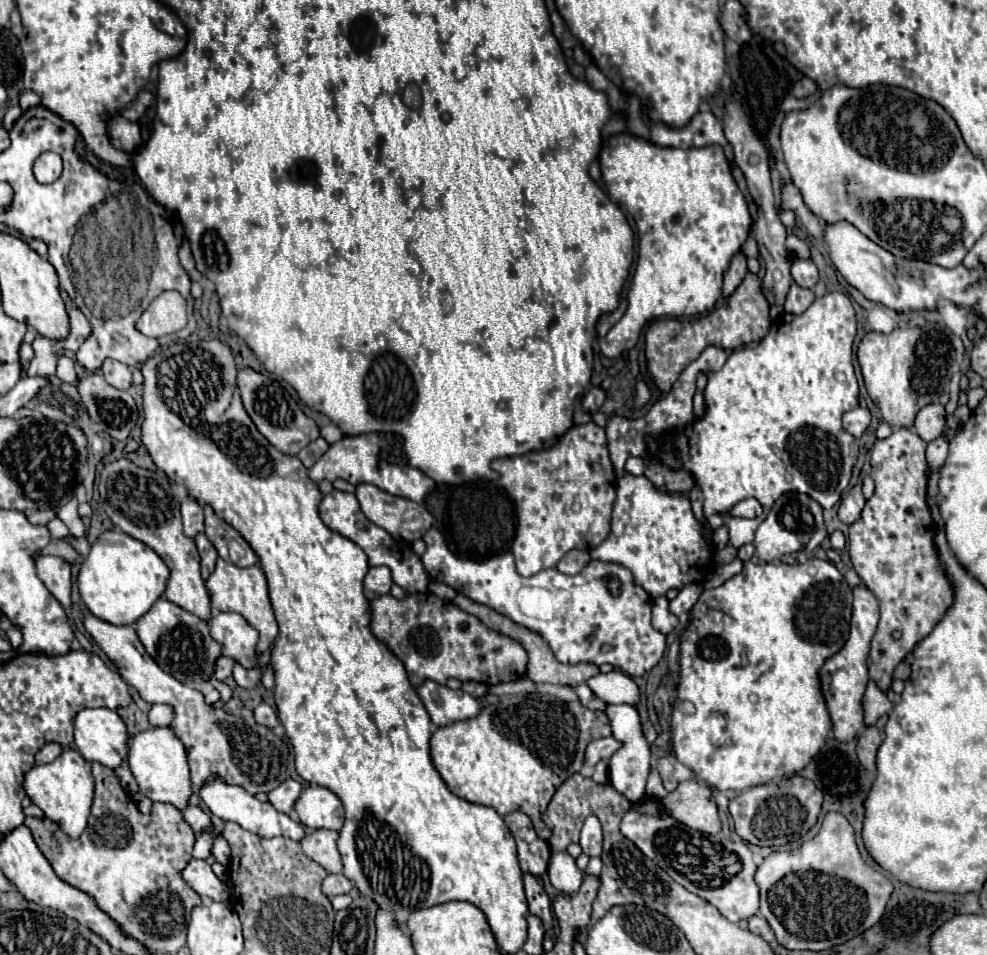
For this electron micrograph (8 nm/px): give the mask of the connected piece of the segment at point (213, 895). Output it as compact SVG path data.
M191 859L187 863L187 867L181 871L181 877L189 883L189 887L193 891L197 891L197 895L201 897L209 897L211 901L227 901L229 891L225 881L221 881L211 865L207 861L199 861L199 859Z

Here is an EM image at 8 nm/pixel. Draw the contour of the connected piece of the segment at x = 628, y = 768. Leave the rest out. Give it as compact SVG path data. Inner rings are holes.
M607 705L605 713L609 717L613 737L621 743L621 747L609 759L609 783L629 801L639 801L645 797L645 783L651 769L651 751L649 743L643 737L639 711L635 705ZM611 767L613 767L613 779L611 779Z

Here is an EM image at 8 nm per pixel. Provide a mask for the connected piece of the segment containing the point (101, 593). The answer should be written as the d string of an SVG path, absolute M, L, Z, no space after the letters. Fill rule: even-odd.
M109 529L97 537L97 541L91 545L89 555L83 559L79 575L77 575L77 587L79 587L83 603L95 617L109 621L113 625L133 625L163 595L167 579L169 579L169 569L151 547L147 547L145 543L133 539L131 535L119 529Z

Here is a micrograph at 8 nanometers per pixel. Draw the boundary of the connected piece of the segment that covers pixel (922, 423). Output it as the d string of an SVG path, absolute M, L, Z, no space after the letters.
M939 403L925 405L917 413L913 427L923 441L933 441L933 439L941 437L943 429L945 429L945 409L943 409L943 405L939 405Z

